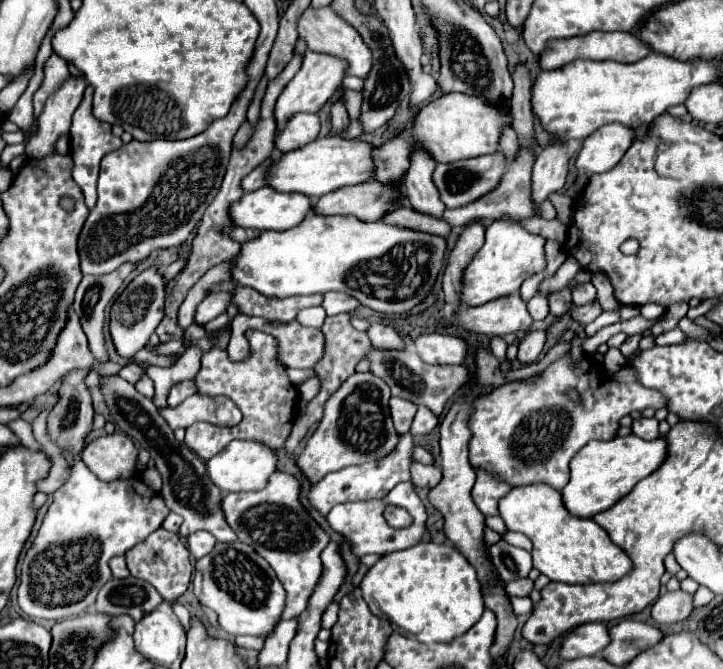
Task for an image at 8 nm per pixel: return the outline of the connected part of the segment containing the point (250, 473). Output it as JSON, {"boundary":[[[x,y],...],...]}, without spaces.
{"boundary":[[[231,441],[219,455],[207,461],[209,477],[221,491],[259,491],[267,487],[269,475],[277,471],[277,453],[275,449],[259,443],[259,441]]]}

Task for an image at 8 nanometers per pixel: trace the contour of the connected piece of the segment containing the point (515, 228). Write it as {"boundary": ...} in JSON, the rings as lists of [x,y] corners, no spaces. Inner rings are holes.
{"boundary":[[[493,221],[487,227],[485,245],[473,255],[471,263],[463,269],[459,303],[463,307],[475,307],[475,305],[483,305],[487,301],[517,293],[521,283],[527,277],[545,269],[543,245],[545,245],[543,237],[527,233],[519,223]]]}

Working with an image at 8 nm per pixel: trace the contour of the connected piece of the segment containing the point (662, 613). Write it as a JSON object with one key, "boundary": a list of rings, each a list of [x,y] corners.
{"boundary":[[[667,591],[663,597],[659,597],[651,609],[651,617],[657,625],[671,625],[685,621],[691,617],[695,605],[693,595],[685,591]]]}

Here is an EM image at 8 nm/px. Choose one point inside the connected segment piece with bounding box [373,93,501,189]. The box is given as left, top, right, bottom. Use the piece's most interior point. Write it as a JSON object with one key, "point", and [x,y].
{"point":[453,127]}

